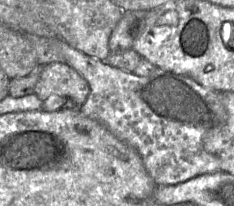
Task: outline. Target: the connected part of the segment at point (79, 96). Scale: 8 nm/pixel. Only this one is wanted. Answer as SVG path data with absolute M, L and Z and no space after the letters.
M51 62L42 67L34 94L42 101L51 96L71 99L82 106L90 93L88 82L72 67L62 62Z

